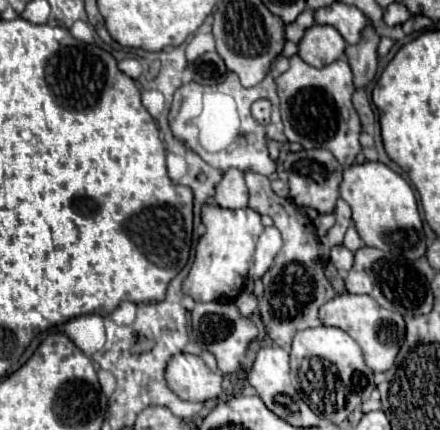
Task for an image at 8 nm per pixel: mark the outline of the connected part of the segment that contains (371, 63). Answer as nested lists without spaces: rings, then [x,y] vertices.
[[[368,24],[362,30],[362,38],[354,46],[346,46],[346,58],[354,72],[354,86],[362,88],[366,86],[374,76],[378,68],[378,42],[380,36],[376,34],[376,28]]]

